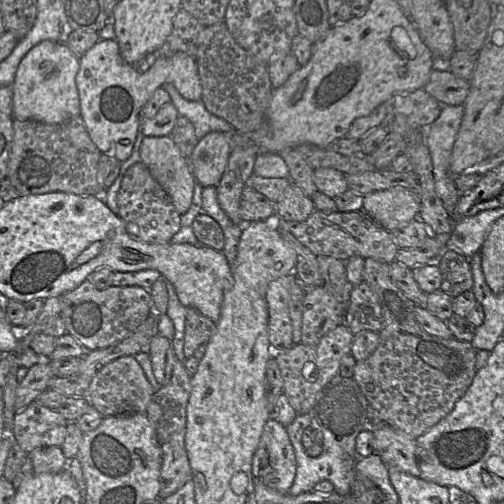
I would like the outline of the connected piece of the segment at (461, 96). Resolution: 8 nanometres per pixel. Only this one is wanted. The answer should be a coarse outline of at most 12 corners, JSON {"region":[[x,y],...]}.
{"region":[[432,71],[423,88],[441,105],[463,105],[470,81]]}

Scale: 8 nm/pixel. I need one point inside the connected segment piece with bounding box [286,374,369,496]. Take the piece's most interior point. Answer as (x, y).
(340, 411)

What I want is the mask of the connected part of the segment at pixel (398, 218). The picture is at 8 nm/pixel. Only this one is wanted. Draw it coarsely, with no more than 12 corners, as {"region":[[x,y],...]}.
{"region":[[404,187],[364,196],[362,210],[389,232],[418,218]]}

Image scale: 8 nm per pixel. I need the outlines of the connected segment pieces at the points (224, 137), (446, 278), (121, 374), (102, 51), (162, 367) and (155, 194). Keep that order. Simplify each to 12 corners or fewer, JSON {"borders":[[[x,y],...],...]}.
{"borders":[[[209,132],[192,151],[192,174],[217,186],[231,134]],[[447,247],[436,262],[440,290],[455,298],[473,286],[470,261]],[[134,356],[104,365],[87,399],[103,417],[146,413],[155,391]],[[116,40],[79,58],[75,83],[87,132],[121,163],[140,111],[170,83],[202,98],[196,61],[153,56],[139,73]],[[150,340],[149,356],[156,380],[168,384],[177,361],[171,341]],[[143,162],[126,171],[118,216],[164,244],[181,215]]]}

